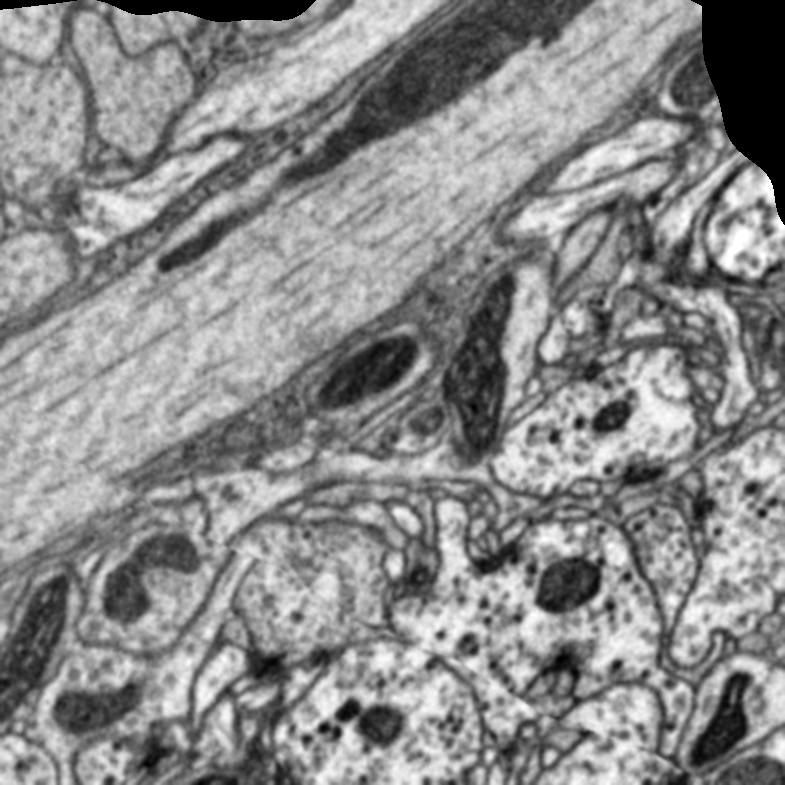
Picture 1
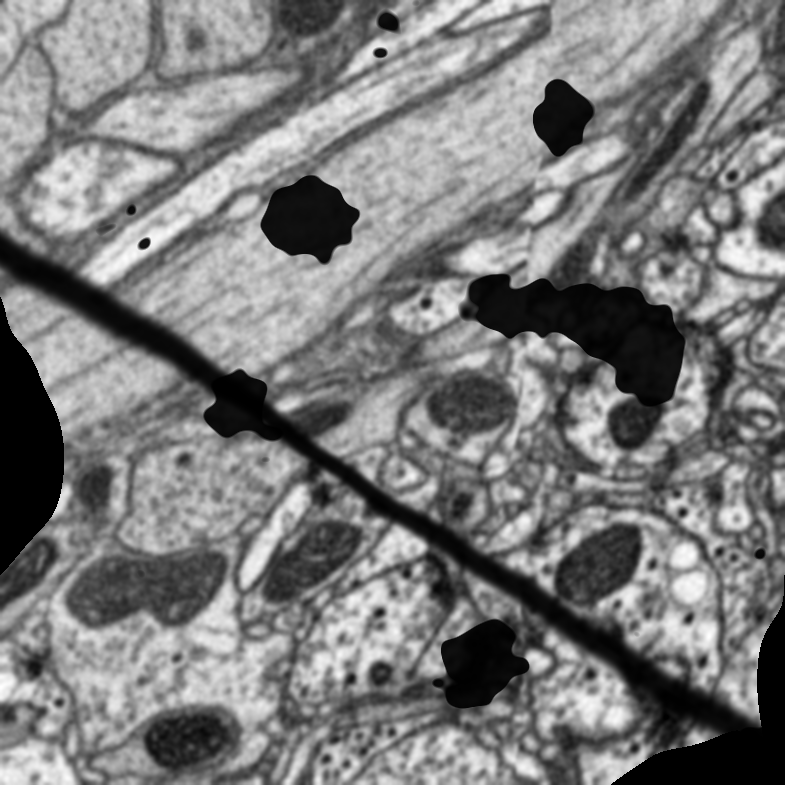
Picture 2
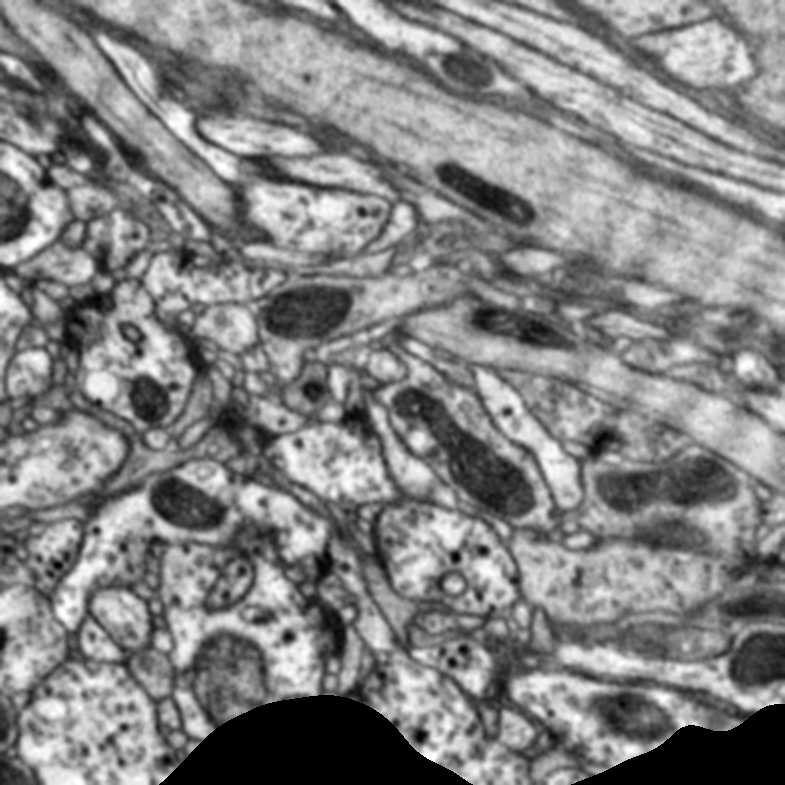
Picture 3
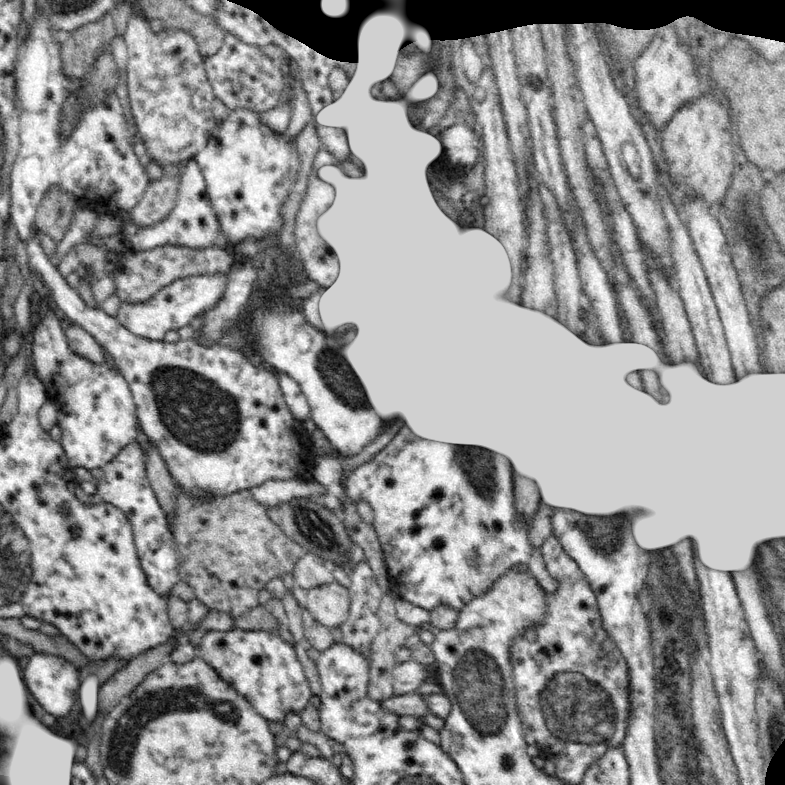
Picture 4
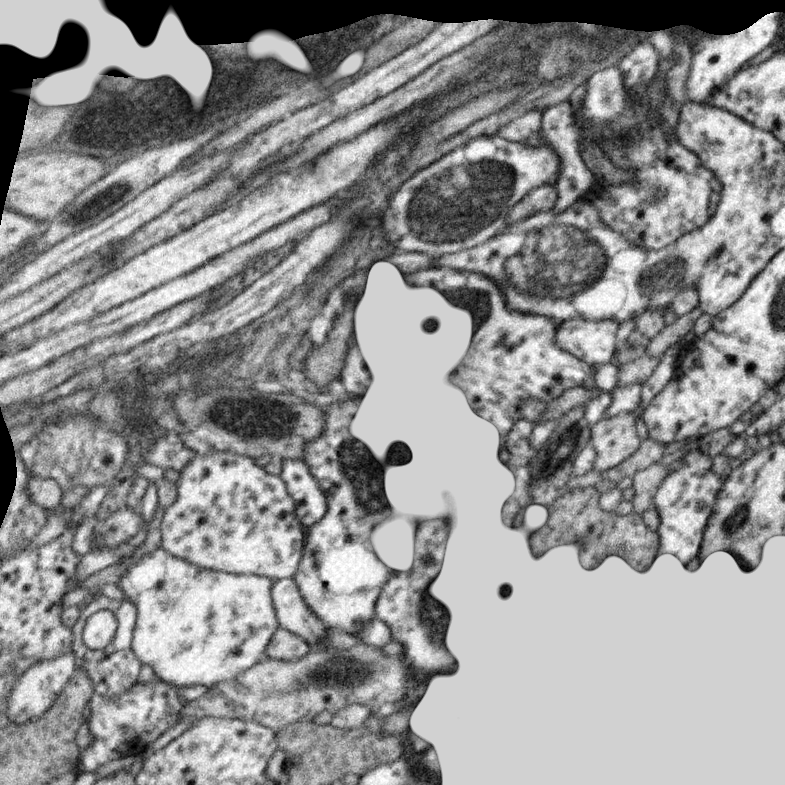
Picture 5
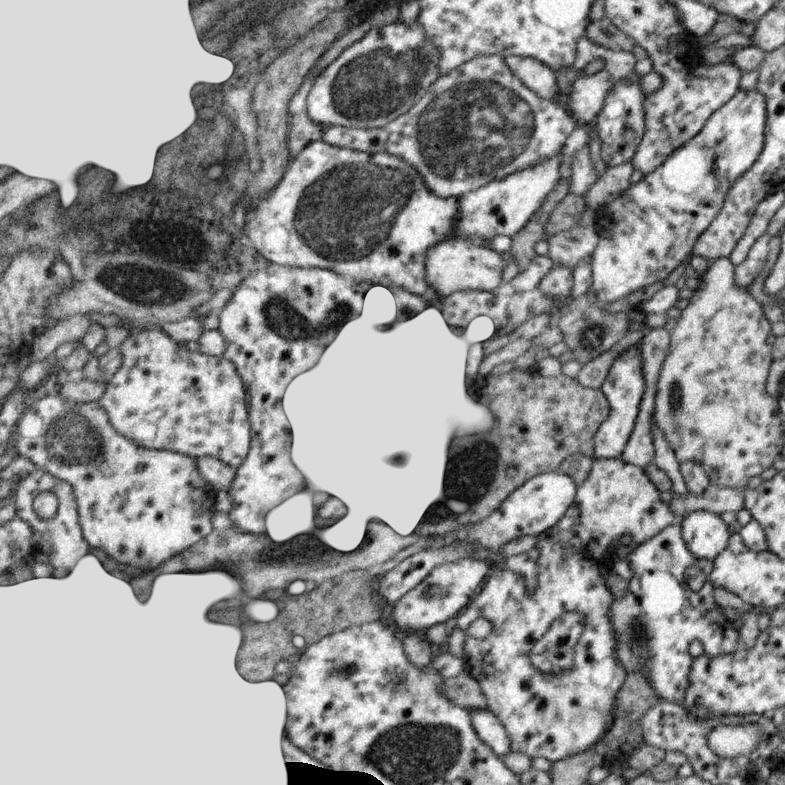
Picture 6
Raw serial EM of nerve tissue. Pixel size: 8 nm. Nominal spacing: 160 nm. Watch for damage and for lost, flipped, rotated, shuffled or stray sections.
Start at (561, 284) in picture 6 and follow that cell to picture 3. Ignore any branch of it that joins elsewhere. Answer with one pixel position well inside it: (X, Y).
(231, 326)

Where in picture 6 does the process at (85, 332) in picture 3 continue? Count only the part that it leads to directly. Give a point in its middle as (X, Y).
(624, 388)

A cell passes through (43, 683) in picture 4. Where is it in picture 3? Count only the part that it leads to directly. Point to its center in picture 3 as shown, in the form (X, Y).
(127, 618)

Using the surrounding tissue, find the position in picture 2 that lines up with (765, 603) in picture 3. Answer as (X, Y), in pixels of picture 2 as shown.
(52, 715)

